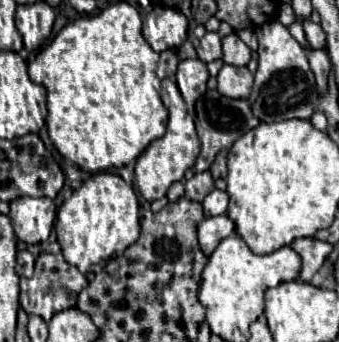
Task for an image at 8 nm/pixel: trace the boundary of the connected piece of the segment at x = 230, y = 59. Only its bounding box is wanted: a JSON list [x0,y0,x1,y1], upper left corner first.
[222,33,250,65]

